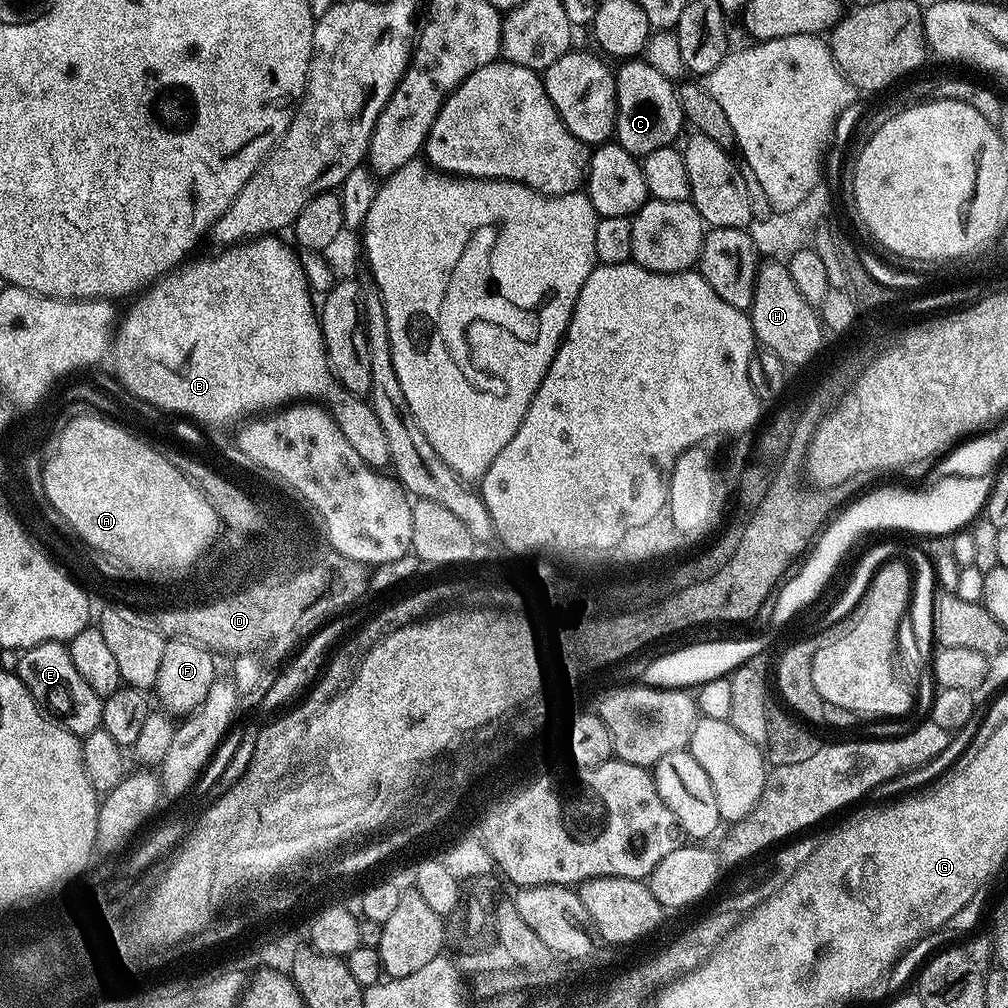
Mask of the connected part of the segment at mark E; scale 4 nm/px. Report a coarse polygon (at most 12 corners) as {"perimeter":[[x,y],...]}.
{"perimeter":[[67,643],[23,649],[26,690],[81,738],[98,727],[102,698],[82,682]]}

